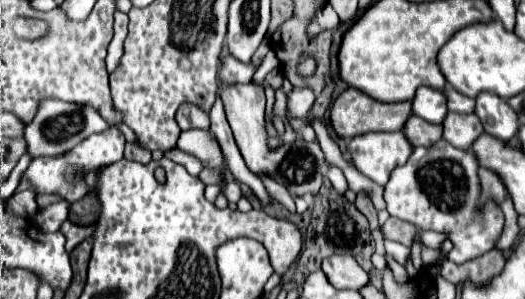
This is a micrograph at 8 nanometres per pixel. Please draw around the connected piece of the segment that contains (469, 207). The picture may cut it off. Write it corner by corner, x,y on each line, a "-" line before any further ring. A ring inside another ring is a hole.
439,140
437,144
431,144
427,148
423,148
423,146
415,148
411,158
407,160
407,164
397,166
391,172
391,178
385,186
387,210
391,216
413,224
421,232
431,230
431,232
445,234
453,242
453,250
449,252
451,262
463,264
463,262
475,260
477,256
491,252
495,248
497,236
501,236
501,228
503,228
503,216
501,216
501,208
497,208
497,204
485,204
485,212
477,212
477,208
481,208
481,182
479,182
477,170
479,170
477,156
473,156
471,150
453,148
445,140

